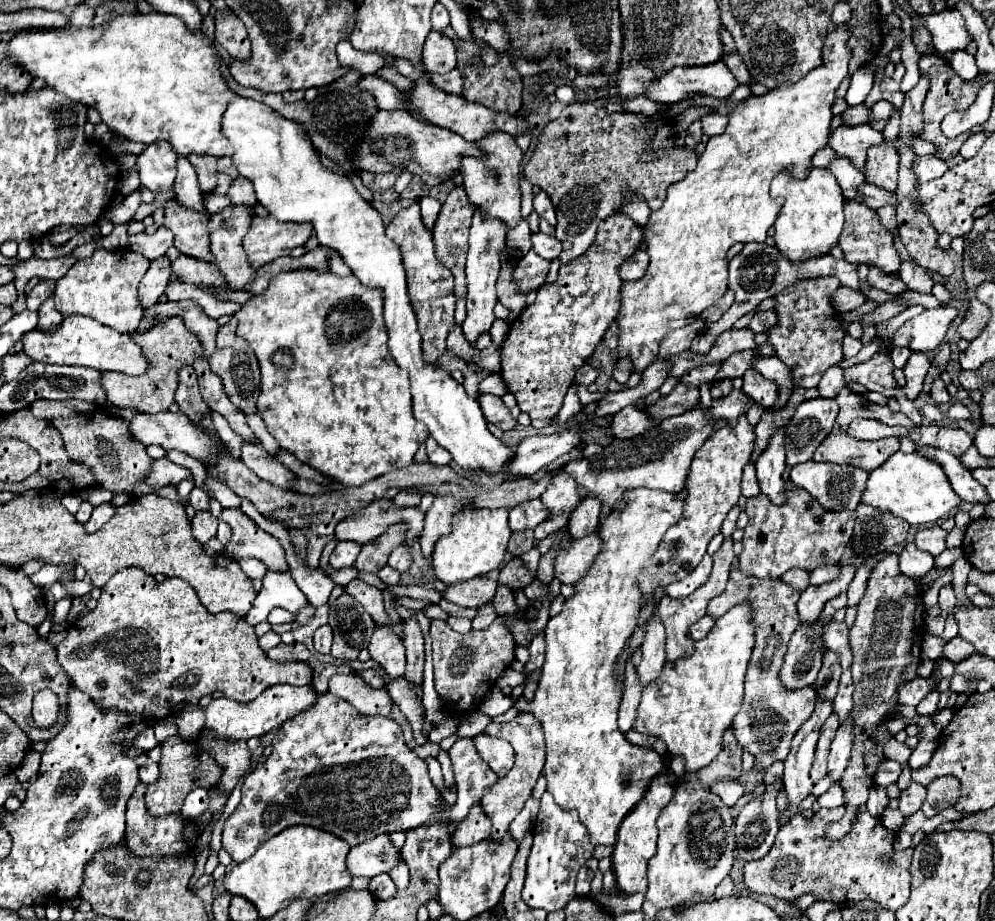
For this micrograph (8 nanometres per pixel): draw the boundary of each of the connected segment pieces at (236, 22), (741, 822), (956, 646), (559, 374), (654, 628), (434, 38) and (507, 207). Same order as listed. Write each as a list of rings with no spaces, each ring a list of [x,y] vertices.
[[[226,9],[224,13],[216,13],[216,41],[222,45],[232,57],[248,59],[250,57],[250,41],[246,35],[244,23]]]
[[[782,783],[766,785],[764,795],[754,797],[736,817],[736,847],[738,855],[746,861],[762,859],[780,829],[778,823],[778,809],[776,809],[776,797],[782,789]]]
[[[954,637],[944,645],[944,655],[972,655],[972,653],[974,653],[974,645],[964,641],[962,637]]]
[[[616,211],[598,225],[594,243],[578,259],[562,265],[558,281],[554,285],[542,285],[534,303],[510,325],[502,345],[500,375],[508,391],[516,395],[520,411],[530,415],[532,427],[544,429],[552,425],[576,371],[594,353],[596,345],[618,317],[622,287],[618,267],[634,255],[640,243],[642,227],[622,211]]]
[[[654,615],[646,625],[646,635],[642,643],[642,663],[636,669],[640,687],[644,689],[650,683],[654,683],[654,679],[658,679],[658,673],[662,671],[664,665],[666,665],[664,625],[658,619],[658,615]]]
[[[430,31],[424,43],[422,63],[428,73],[448,73],[456,67],[456,45],[442,33]]]
[[[496,131],[484,137],[478,147],[482,147],[482,157],[464,157],[462,159],[462,177],[464,189],[468,199],[474,207],[486,215],[486,219],[498,219],[508,229],[512,229],[520,219],[520,165],[522,165],[522,151],[516,145],[512,135]]]

